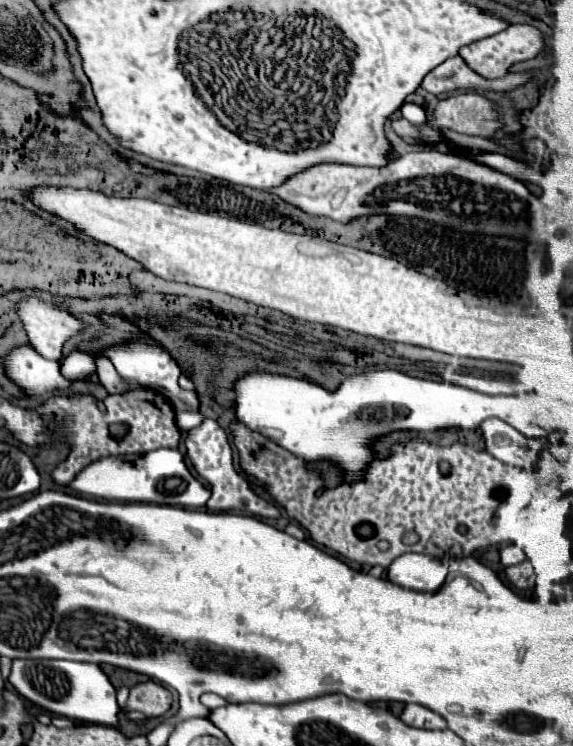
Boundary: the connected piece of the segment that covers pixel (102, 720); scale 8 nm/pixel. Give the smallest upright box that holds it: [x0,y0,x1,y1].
[7,660,119,726]

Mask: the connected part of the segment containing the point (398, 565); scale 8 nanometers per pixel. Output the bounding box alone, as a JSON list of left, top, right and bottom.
[387,554,447,592]

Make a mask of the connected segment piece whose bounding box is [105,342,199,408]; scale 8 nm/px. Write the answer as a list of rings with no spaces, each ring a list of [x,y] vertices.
[[[133,342],[133,344],[121,344],[115,348],[105,350],[105,356],[111,358],[115,370],[127,378],[127,380],[135,380],[137,384],[143,386],[153,386],[153,388],[161,388],[163,394],[167,394],[167,398],[179,398],[183,400],[187,406],[191,408],[199,408],[199,398],[195,390],[183,390],[177,380],[181,376],[181,370],[177,366],[177,362],[159,346],[149,346],[145,342]]]

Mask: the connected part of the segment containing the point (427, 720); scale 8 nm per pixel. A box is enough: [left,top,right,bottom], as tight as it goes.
[401,704,447,730]

